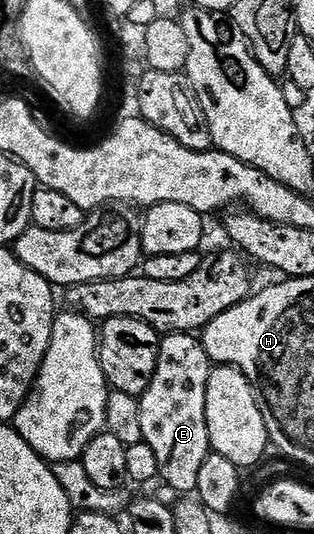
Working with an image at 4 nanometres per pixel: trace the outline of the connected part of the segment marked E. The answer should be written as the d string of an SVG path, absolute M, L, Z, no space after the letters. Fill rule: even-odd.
M192 333L165 334L159 348L159 364L155 364L155 376L147 392L140 397L139 421L143 427L143 442L149 445L159 460L160 481L177 490L181 496L189 496L196 491L203 460L207 460L211 452L207 432L207 380L210 369L211 363L200 337Z

